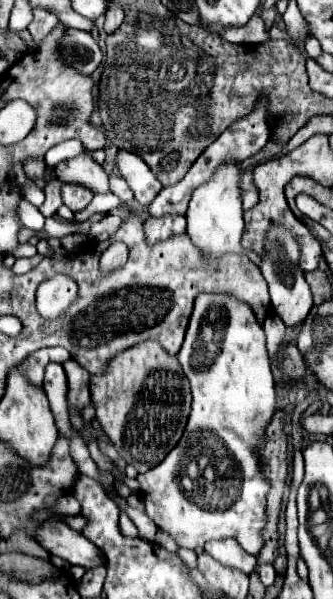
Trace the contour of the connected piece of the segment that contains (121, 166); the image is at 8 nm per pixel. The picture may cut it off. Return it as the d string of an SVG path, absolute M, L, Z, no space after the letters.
M119 149L115 155L115 167L117 167L119 175L129 183L131 191L135 193L135 199L141 205L149 205L163 187L139 155Z

